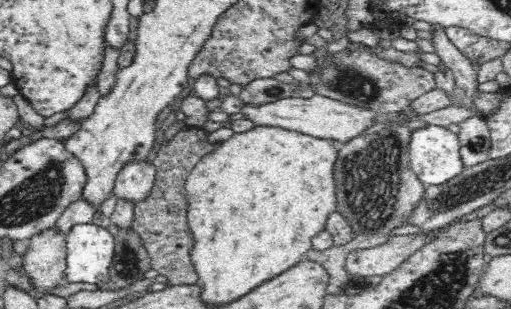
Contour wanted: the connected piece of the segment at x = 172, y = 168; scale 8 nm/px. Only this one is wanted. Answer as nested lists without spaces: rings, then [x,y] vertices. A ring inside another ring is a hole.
[[[185,127],[169,142],[164,141],[154,159],[156,179],[149,197],[134,204],[132,229],[148,252],[151,268],[169,279],[167,285],[198,284],[198,273],[190,260],[193,239],[186,213],[185,183],[189,173],[203,156],[212,153],[217,145],[209,143],[203,128]]]

